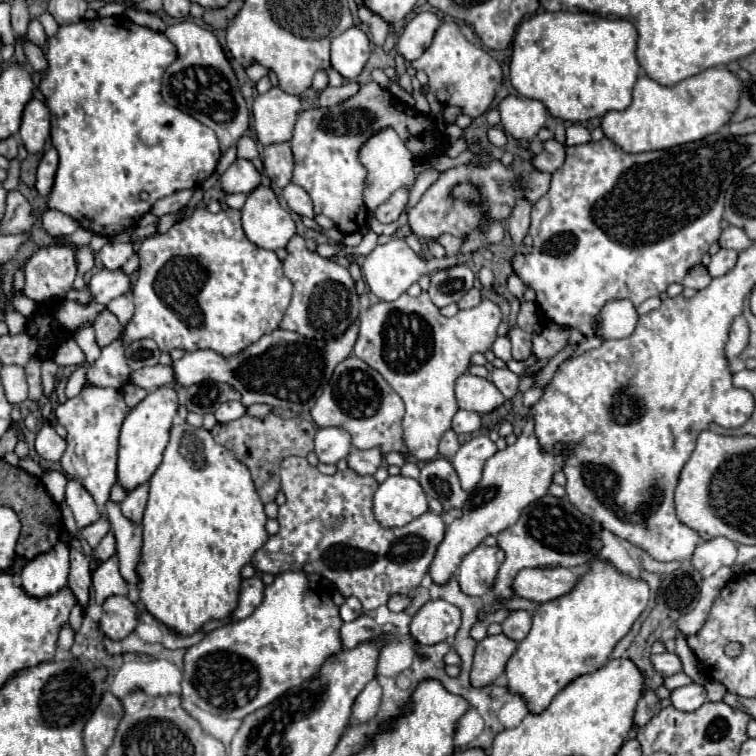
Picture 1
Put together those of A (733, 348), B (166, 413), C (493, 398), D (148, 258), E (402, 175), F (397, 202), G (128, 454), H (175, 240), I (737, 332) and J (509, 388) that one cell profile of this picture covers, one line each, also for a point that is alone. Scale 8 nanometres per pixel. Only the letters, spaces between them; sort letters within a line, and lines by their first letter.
A I
B G
C
D H
E
F
J

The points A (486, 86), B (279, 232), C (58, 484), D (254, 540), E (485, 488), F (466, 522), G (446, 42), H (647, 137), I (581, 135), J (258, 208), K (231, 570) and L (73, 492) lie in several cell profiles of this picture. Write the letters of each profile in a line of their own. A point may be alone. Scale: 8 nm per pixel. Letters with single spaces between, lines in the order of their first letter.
A G
B J
C
D K
E F
H
I
L

